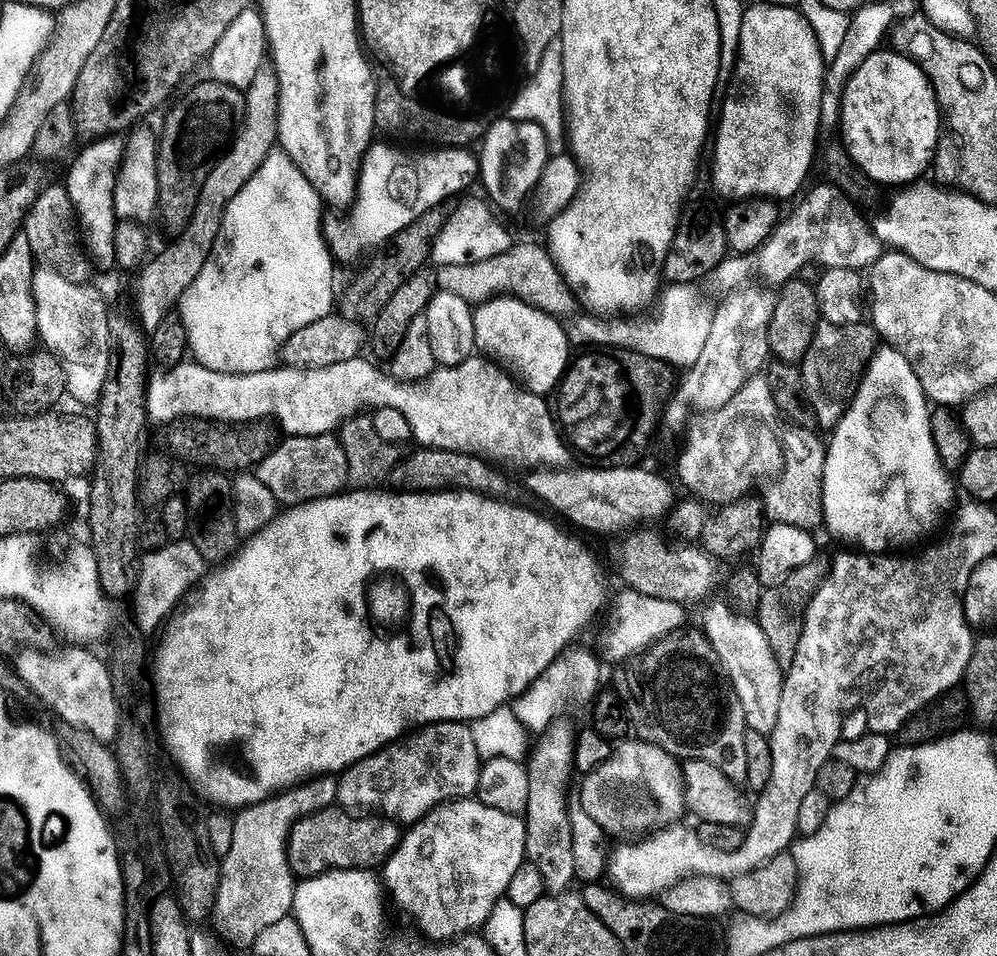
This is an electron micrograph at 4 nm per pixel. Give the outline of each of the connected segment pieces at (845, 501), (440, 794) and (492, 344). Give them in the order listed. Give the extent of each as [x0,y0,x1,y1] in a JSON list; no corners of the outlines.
[[823,346,954,554],[339,723,482,826],[473,298,570,397]]

